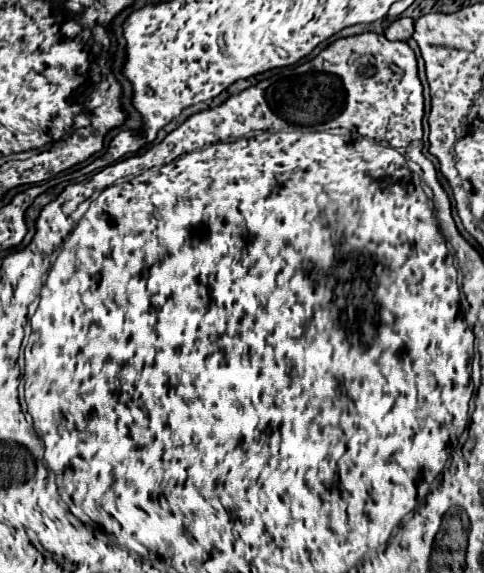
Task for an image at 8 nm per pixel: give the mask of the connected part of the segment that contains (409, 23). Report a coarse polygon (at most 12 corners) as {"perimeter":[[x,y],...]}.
{"perimeter":[[393,20],[385,30],[389,40],[409,40],[413,20]]}

